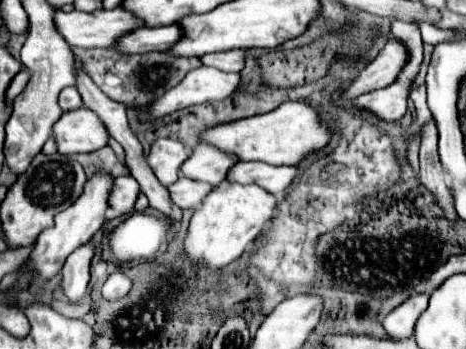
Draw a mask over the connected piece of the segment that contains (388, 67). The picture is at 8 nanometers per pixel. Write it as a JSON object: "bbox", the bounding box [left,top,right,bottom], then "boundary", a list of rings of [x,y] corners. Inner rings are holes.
{"bbox":[341,38,407,100],"boundary":[[[389,38],[385,48],[359,72],[347,88],[341,90],[343,100],[355,100],[361,94],[389,86],[399,76],[399,70],[407,64],[407,46],[399,44],[397,38]]]}

